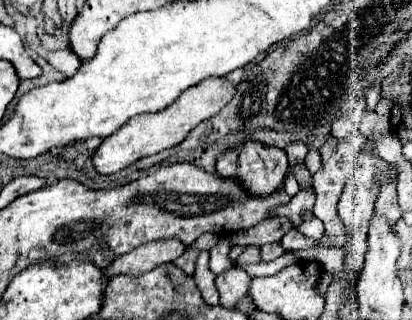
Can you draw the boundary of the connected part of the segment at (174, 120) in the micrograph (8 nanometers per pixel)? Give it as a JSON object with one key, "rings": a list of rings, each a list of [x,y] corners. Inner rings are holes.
{"rings":[[[224,76],[216,78],[216,80],[204,80],[204,84],[196,84],[196,88],[188,88],[164,112],[134,116],[132,120],[128,120],[128,124],[124,124],[124,128],[120,128],[112,136],[102,138],[98,150],[92,154],[92,164],[94,164],[96,172],[110,176],[110,174],[116,174],[116,172],[128,168],[130,164],[134,164],[140,158],[154,156],[162,150],[178,146],[190,134],[192,128],[196,128],[200,122],[216,116],[232,100],[232,96],[238,90],[238,84],[240,82],[228,82]]]}

